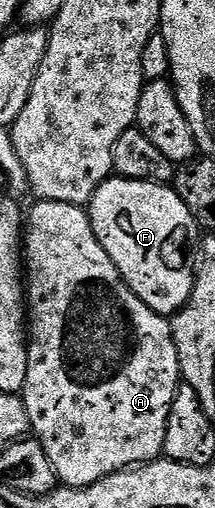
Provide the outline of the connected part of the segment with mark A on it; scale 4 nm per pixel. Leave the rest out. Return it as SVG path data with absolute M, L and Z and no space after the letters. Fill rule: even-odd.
M37 200L34 208L27 212L27 223L23 228L23 268L27 273L27 339L29 357L27 358L27 382L23 399L27 406L27 418L32 435L43 446L58 481L66 488L86 488L116 472L151 464L165 451L167 422L171 414L173 399L183 381L179 370L179 354L175 350L173 325L166 317L160 316L151 306L147 306L136 296L119 274L115 262L99 246L95 230L89 221L88 211L82 205L67 202Z

